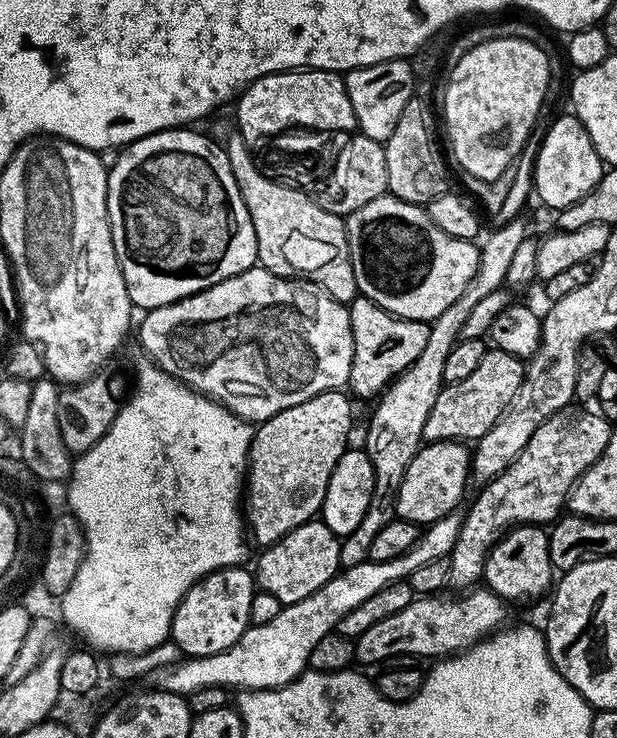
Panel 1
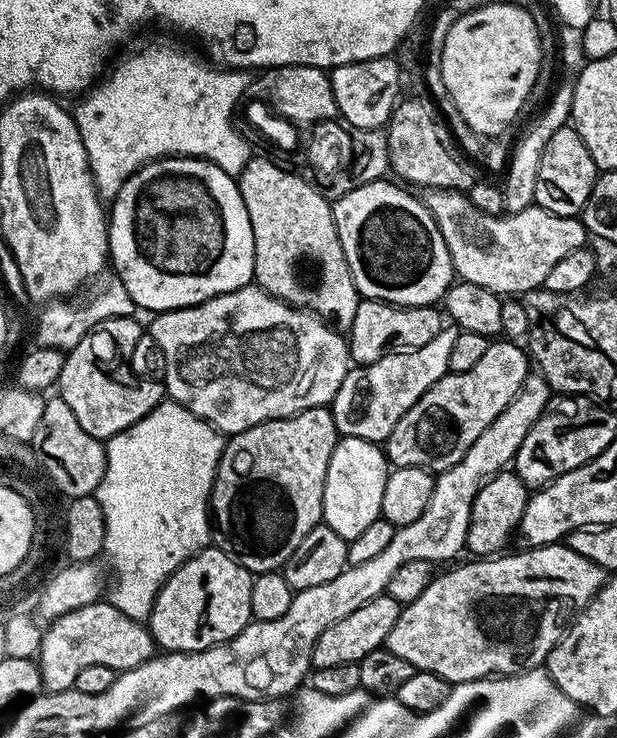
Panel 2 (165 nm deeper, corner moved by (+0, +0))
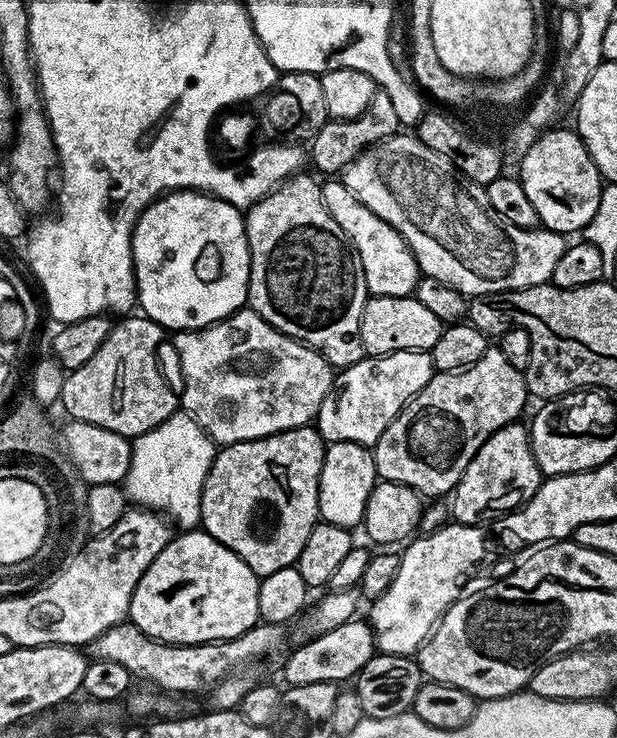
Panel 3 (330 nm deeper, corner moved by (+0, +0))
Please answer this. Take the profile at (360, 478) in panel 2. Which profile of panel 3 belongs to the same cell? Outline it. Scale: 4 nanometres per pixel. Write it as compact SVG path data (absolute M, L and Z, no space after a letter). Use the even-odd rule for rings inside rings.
M358 443L328 444L324 452L323 468L319 478L319 512L328 524L354 528L363 523L366 502L378 482L376 463L369 447Z

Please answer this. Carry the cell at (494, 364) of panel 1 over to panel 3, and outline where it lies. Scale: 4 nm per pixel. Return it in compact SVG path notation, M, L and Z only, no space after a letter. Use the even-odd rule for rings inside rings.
M490 346L474 366L460 372L436 372L371 449L377 477L410 486L424 498L447 497L486 438L521 419L524 403L530 400L524 375L510 366L498 346Z

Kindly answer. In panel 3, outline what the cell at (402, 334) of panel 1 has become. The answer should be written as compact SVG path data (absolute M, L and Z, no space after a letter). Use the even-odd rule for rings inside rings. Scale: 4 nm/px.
M369 295L368 301L362 310L362 322L360 323L360 333L364 343L364 351L369 356L385 356L394 354L402 350L411 352L426 352L432 349L434 342L444 332L446 325L443 320L436 317L422 302L418 302L415 295L410 296L373 296Z

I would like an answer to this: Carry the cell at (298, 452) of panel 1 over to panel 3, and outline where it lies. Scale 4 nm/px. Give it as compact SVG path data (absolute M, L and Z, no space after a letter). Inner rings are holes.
M312 426L291 428L285 432L275 432L272 436L263 436L257 440L247 440L246 442L221 447L212 459L212 468L208 471L208 477L204 483L202 498L200 499L200 524L203 531L211 534L218 542L222 542L222 546L234 550L234 554L238 554L238 558L242 558L242 562L246 562L246 566L250 566L250 570L254 570L257 576L261 578L274 574L274 570L293 567L298 554L302 554L302 546L306 546L306 538L310 538L310 530L321 519L319 512L319 478L320 471L323 468L325 449L326 441Z

